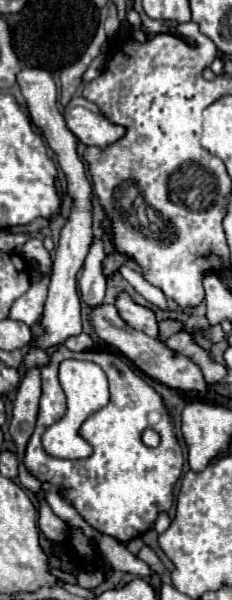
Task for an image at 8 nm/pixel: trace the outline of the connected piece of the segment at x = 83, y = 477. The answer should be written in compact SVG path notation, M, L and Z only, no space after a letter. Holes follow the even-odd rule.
M63 347L59 353L55 353L55 365L47 365L47 369L41 371L41 385L43 395L39 403L39 421L25 451L25 467L39 481L49 481L53 487L63 489L63 497L67 497L79 515L99 533L127 543L149 531L157 515L169 511L173 505L173 485L183 467L183 453L177 441L175 421L165 407L163 397L139 375L135 375L135 371L131 371L121 357L109 351L73 353ZM63 359L85 359L97 363L105 371L111 389L111 401L89 415L81 425L81 437L93 447L93 455L81 461L53 459L41 447L41 435L45 429L57 423L67 409L65 395L57 379ZM145 429L153 429L161 435L159 447L151 449L143 443L141 435Z

